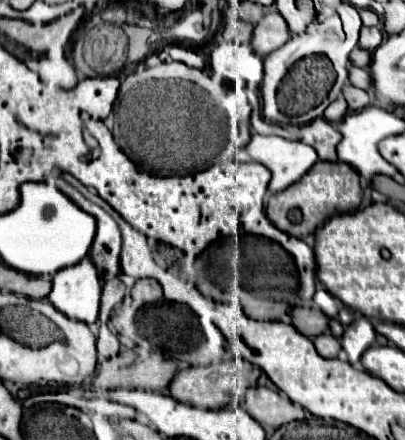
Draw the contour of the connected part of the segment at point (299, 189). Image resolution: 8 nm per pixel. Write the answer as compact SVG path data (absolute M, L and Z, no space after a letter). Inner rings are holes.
M316 162L302 180L286 188L284 192L272 194L266 204L266 216L270 222L280 228L282 232L302 238L308 234L314 234L314 230L320 226L322 220L358 210L362 202L362 186L360 186L360 176L356 170L350 168L350 164L344 162Z

